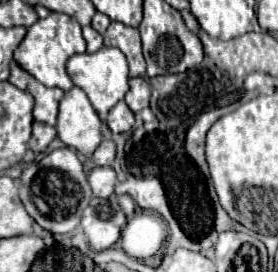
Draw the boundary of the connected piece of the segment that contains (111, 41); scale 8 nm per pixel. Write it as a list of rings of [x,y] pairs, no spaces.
[[[112,22],[104,32],[104,46],[120,48],[130,64],[130,76],[146,78],[146,60],[142,56],[142,42],[136,28],[130,28],[120,22]]]

